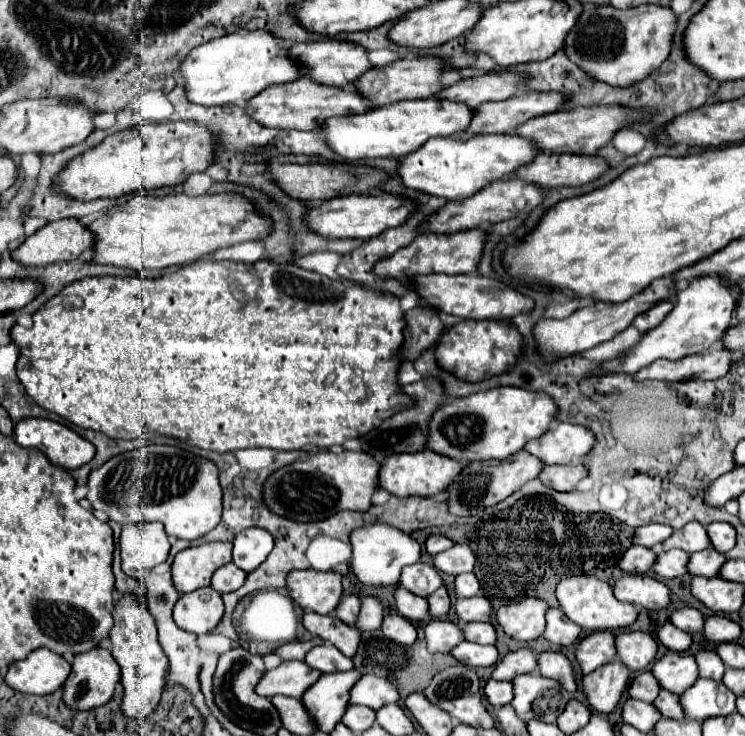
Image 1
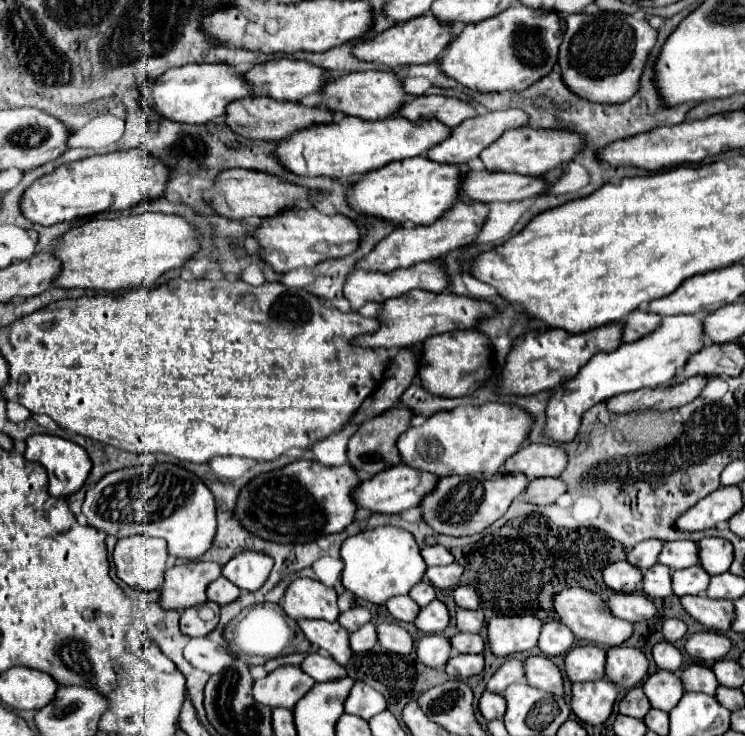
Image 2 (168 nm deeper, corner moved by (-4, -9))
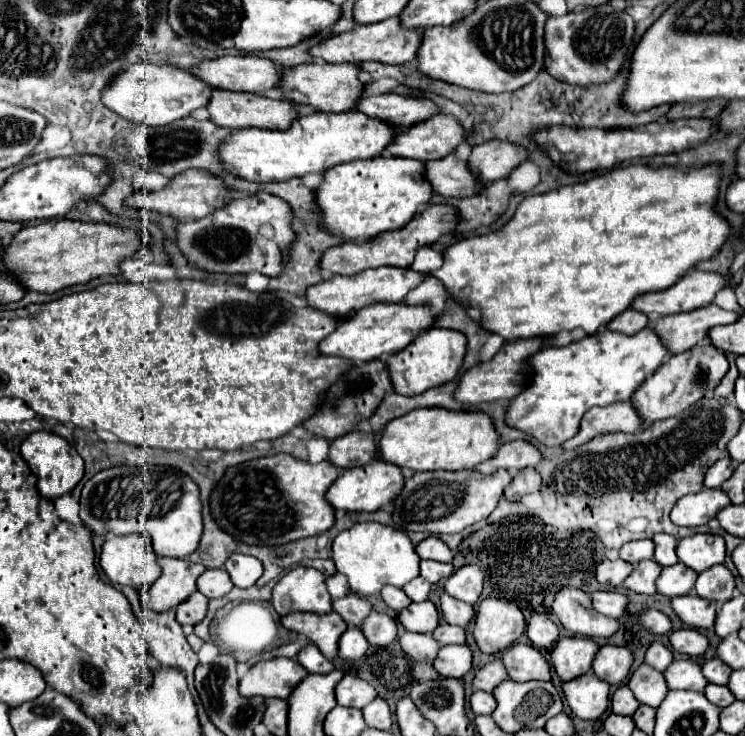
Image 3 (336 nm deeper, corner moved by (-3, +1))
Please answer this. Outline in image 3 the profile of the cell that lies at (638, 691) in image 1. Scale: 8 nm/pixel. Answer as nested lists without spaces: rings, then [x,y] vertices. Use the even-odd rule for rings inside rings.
[[[625,684],[625,686],[619,686],[611,698],[611,708],[615,714],[625,714],[625,716],[631,716],[637,708],[639,708],[639,700],[635,698],[635,694],[631,692],[631,688]]]

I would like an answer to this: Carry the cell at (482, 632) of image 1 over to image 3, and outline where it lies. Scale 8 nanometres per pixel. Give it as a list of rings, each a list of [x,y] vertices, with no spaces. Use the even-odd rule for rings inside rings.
[[[439,624],[433,630],[435,640],[439,640],[441,646],[445,644],[465,644],[465,628],[451,626],[451,624]]]

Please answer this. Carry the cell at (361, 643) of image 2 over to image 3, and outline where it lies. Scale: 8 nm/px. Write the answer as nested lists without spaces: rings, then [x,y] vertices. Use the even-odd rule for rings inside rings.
[[[349,626],[339,640],[339,656],[345,660],[359,660],[369,648],[367,638],[355,626]]]

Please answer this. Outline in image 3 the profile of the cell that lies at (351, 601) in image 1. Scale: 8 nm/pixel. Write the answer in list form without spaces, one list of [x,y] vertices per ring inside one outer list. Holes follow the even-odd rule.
[[[347,594],[345,598],[333,600],[333,610],[349,624],[349,626],[357,626],[363,624],[363,620],[371,614],[371,604],[357,596],[357,594]]]

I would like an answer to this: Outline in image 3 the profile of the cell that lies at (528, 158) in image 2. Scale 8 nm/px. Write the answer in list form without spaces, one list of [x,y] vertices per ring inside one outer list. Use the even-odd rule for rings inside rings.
[[[491,138],[483,144],[473,146],[469,156],[469,166],[475,172],[475,176],[479,176],[479,180],[489,184],[499,178],[505,178],[527,158],[529,152],[523,146],[513,144],[509,140]]]

